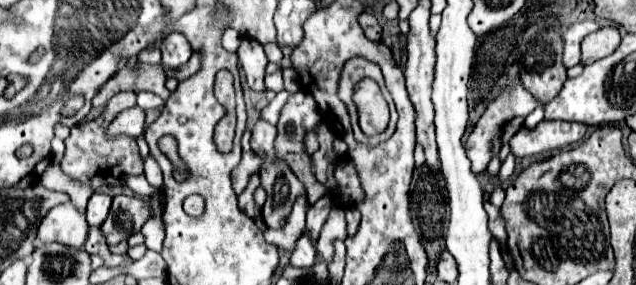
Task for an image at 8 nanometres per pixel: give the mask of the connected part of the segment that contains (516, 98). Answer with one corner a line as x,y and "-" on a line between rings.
515,75
511,79
511,85
505,87
505,91
487,105
485,113
481,115
465,143
475,173
487,169
487,163
491,161
493,139
497,139
503,123
511,121
521,113
531,113
535,107
537,107
535,97
529,91
525,91
521,79
517,79

